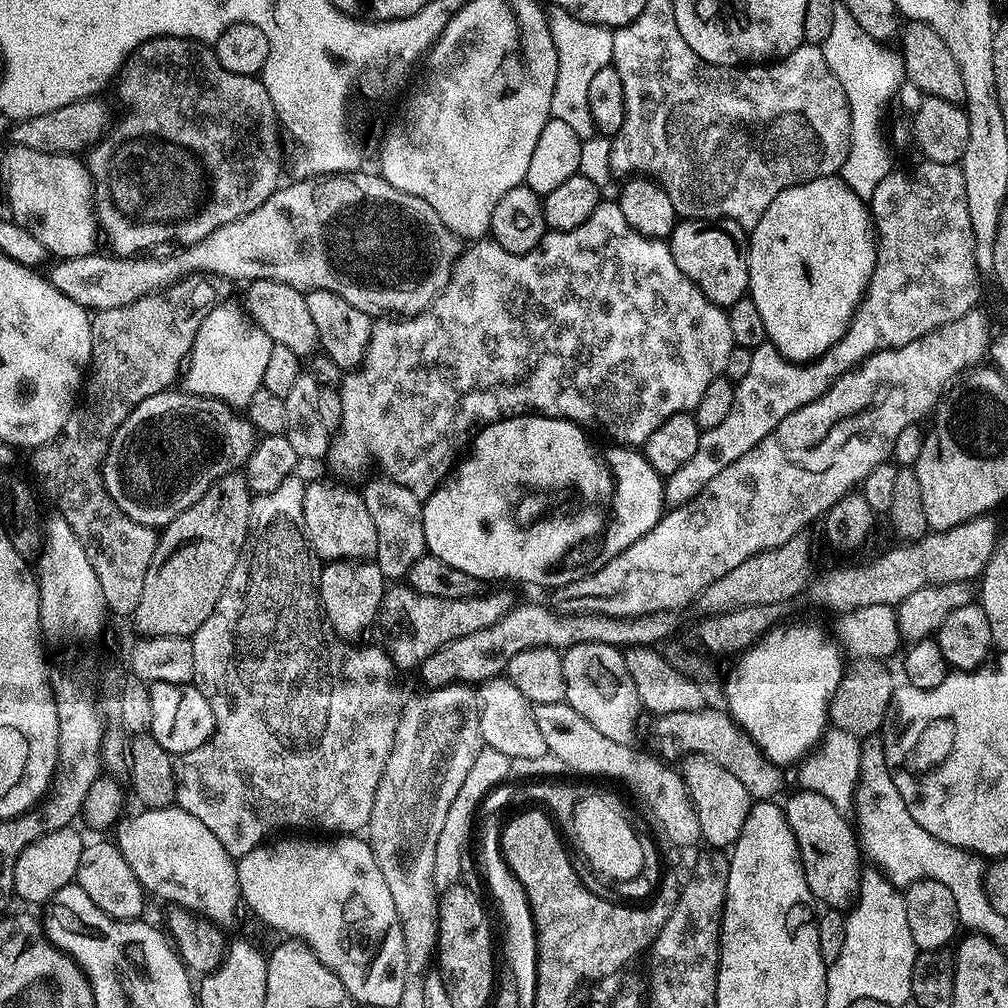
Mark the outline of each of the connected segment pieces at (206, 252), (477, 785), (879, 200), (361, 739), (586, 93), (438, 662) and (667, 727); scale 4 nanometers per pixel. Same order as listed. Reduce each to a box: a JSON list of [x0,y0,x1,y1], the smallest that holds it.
[[46,170,462,318],[432,746,514,890],[664,159,982,505],[172,474,398,858],[547,7,613,142],[418,603,641,690],[654,706,781,801]]

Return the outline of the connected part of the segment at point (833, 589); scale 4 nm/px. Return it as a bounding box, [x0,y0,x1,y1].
[806,514,998,614]

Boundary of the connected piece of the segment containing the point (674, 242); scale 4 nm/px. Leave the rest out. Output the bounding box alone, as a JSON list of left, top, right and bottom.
[670,219,749,310]

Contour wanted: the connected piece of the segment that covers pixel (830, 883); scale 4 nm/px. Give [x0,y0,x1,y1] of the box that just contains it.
[782,790,862,909]

